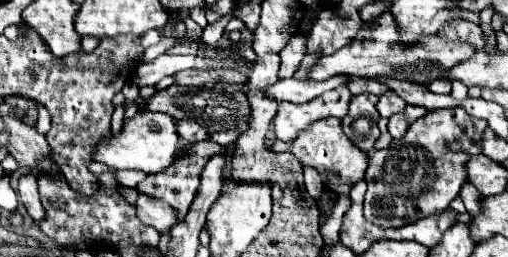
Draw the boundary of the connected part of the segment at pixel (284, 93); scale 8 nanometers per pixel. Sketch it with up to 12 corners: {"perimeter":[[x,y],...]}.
{"perimeter":[[333,76],[325,82],[285,78],[269,88],[277,102],[307,102],[349,84]]}

